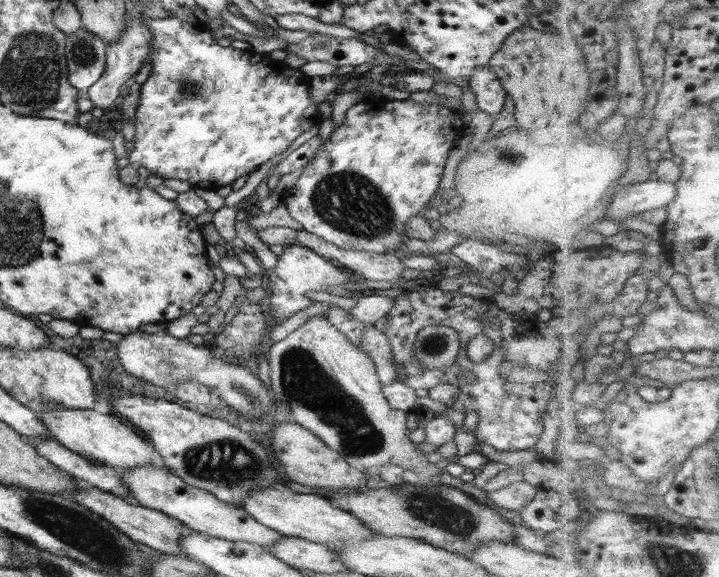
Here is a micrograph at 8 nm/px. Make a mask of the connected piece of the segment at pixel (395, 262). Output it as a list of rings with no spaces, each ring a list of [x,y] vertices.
[[[296,230],[298,245],[305,246],[336,264],[366,280],[396,282],[402,278],[406,266],[401,256],[394,252],[377,253],[365,250],[345,249],[330,244],[327,240],[306,230]]]

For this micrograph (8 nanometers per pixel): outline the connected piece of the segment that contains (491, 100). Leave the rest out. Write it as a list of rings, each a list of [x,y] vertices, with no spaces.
[[[490,65],[474,67],[470,75],[469,84],[476,96],[478,110],[492,116],[498,115],[504,108],[504,99],[507,92],[501,80],[492,71]]]

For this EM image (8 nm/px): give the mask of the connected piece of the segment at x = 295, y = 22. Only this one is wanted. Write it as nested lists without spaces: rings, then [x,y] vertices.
[[[276,14],[274,16],[278,27],[292,31],[306,31],[325,35],[328,37],[339,37],[344,39],[361,38],[363,35],[343,25],[325,24],[318,18],[312,18],[305,14]]]

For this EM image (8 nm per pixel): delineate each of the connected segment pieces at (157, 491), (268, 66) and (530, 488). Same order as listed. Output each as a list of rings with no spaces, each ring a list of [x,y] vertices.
[[[153,463],[140,465],[140,467],[122,468],[117,471],[122,484],[128,488],[130,499],[134,504],[162,512],[189,529],[224,540],[249,542],[267,550],[270,545],[282,539],[282,534],[264,527],[243,508],[222,502],[212,493],[190,486],[172,471],[156,467]]]
[[[140,14],[140,19],[149,27],[153,36],[148,57],[152,57],[152,70],[146,82],[141,84],[139,100],[136,112],[133,116],[135,124],[135,135],[133,138],[134,149],[129,150],[128,160],[132,165],[143,166],[150,171],[151,175],[162,179],[178,179],[189,182],[192,186],[217,191],[221,186],[232,184],[238,178],[256,171],[261,164],[270,158],[284,152],[298,138],[302,132],[306,132],[313,125],[322,122],[320,118],[319,104],[312,101],[309,87],[311,78],[300,69],[288,66],[284,61],[276,61],[266,53],[258,53],[255,50],[240,50],[231,46],[224,47],[217,44],[217,40],[211,35],[211,31],[200,31],[186,20],[178,18],[150,18]]]
[[[523,480],[510,483],[499,490],[490,491],[487,496],[498,507],[507,511],[519,512],[522,507],[532,501],[537,490],[537,486]]]

